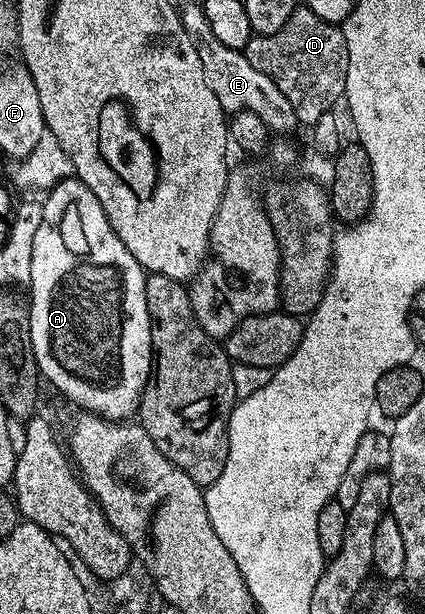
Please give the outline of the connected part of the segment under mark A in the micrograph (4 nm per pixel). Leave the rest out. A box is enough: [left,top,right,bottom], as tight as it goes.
[28,177,153,420]

